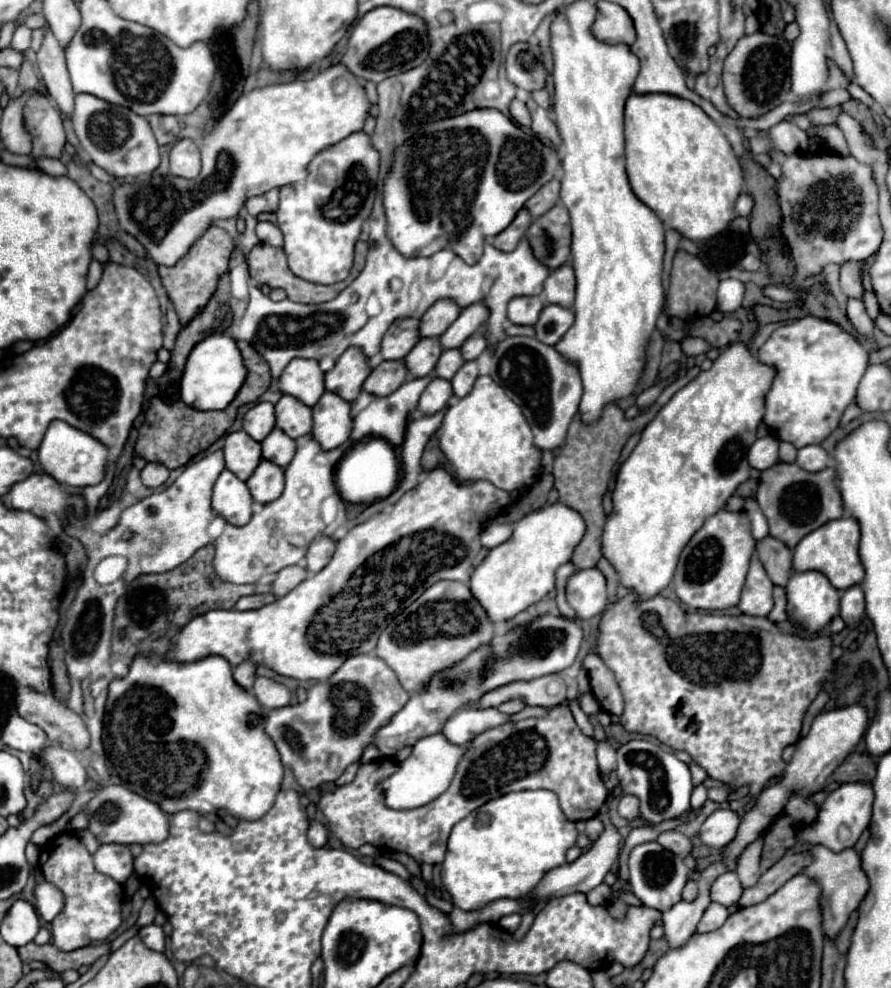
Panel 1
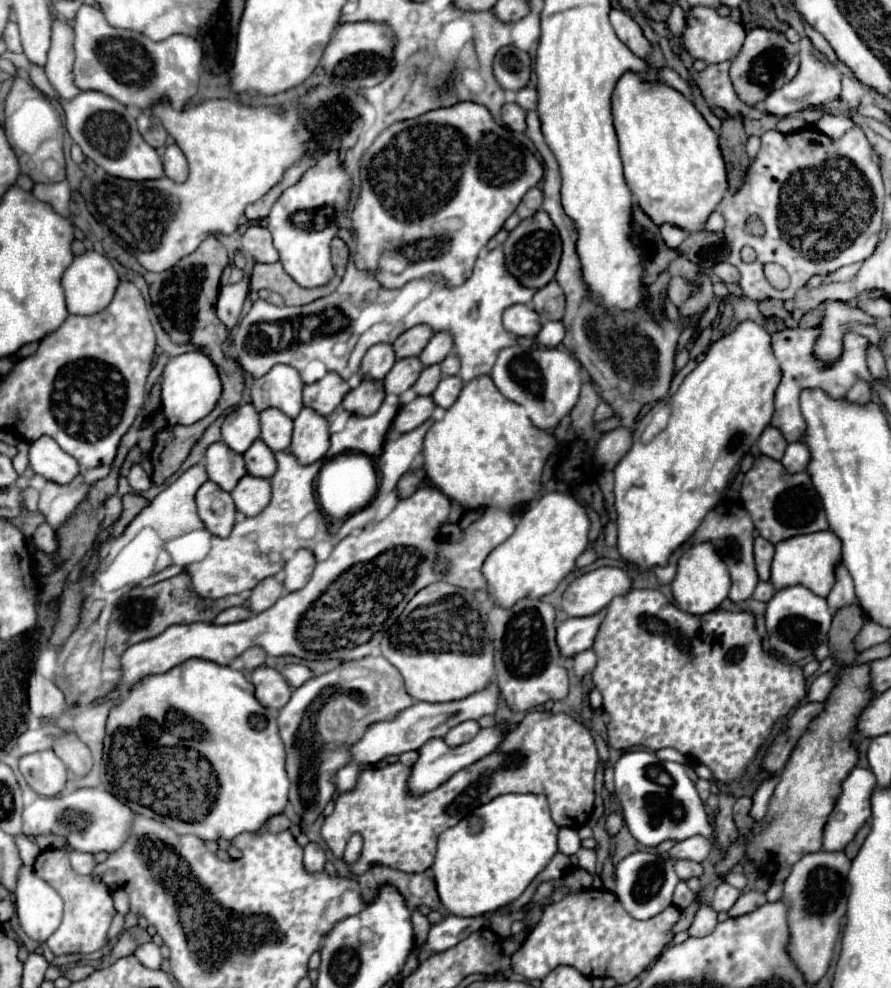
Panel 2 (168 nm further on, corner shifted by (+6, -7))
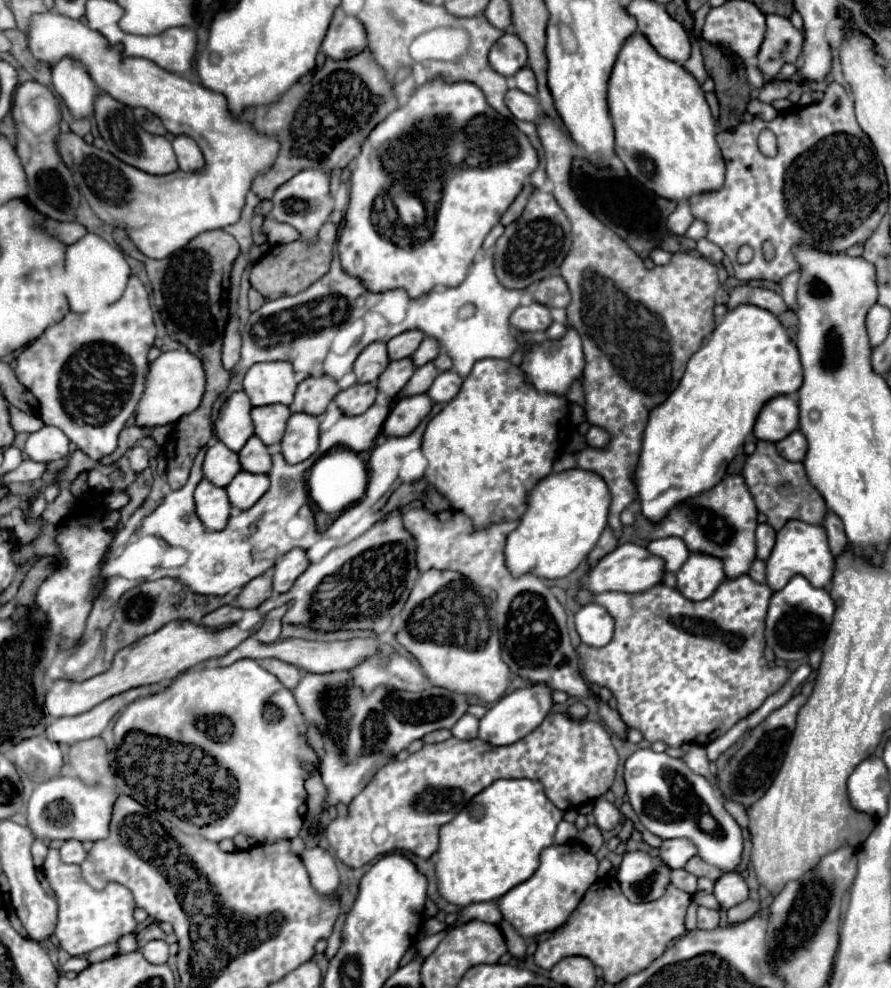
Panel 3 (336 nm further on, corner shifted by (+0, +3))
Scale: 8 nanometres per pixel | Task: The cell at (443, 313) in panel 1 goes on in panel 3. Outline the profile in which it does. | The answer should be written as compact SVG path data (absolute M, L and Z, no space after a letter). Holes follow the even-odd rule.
M403 332L395 338L391 338L387 342L387 354L389 354L389 360L401 360L401 358L409 358L421 344L423 336L421 332Z

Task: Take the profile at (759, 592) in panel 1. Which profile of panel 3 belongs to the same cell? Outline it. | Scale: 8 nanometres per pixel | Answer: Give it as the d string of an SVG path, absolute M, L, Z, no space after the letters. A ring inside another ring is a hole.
M729 474L711 490L675 504L675 508L671 508L671 512L659 524L649 522L639 510L635 514L635 536L647 542L669 536L681 538L689 552L701 552L719 558L729 578L747 574L751 562L755 560L755 528L757 506L741 474Z

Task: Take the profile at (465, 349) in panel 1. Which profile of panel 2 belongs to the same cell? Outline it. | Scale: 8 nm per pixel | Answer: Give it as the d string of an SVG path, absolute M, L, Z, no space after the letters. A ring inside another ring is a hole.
M449 354L443 362L441 362L441 370L443 370L443 376L453 376L461 370L461 362L457 358L457 354Z

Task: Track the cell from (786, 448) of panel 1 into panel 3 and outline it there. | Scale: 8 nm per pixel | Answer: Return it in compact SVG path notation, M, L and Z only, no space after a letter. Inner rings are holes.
M783 394L771 398L761 408L753 434L759 440L779 442L793 430L797 430L797 402L789 394Z

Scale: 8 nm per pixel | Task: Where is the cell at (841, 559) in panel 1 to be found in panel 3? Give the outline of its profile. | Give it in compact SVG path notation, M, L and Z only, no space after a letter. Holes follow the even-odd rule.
M789 520L789 524L785 524L785 528L781 528L777 532L777 540L773 546L771 556L765 560L765 584L777 592L781 590L793 576L801 574L805 576L813 586L817 588L825 588L831 584L833 578L833 564L835 558L829 550L829 542L825 536L825 530L821 526L813 526L813 524L805 524L801 520Z

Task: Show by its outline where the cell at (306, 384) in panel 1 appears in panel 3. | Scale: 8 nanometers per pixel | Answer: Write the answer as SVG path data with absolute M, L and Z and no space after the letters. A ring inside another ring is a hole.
M261 362L249 368L243 378L243 390L251 400L251 406L269 406L293 402L297 388L295 372L289 362Z

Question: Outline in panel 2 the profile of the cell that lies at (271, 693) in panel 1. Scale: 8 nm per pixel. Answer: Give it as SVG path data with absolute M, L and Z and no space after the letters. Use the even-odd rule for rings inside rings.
M259 666L259 670L251 674L251 684L255 686L255 698L259 704L269 710L283 708L291 698L291 686L277 670Z

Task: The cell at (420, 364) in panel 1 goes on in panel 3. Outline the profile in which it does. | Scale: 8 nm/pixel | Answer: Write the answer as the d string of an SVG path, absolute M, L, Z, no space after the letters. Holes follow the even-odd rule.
M411 358L389 362L389 366L377 378L377 384L375 384L377 392L381 392L389 398L395 398L401 392L401 388L407 384L407 380L413 376L413 372L415 372L415 366L413 366Z

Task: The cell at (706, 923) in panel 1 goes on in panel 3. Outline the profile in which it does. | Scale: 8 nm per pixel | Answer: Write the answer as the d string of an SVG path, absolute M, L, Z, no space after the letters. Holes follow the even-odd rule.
M705 906L697 908L697 928L701 930L713 930L719 926L719 912L717 910L709 910Z

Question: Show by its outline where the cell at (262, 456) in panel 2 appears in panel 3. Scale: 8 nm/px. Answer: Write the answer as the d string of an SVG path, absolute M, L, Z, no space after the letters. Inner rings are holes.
M251 436L247 444L239 450L239 464L241 470L251 472L251 474L267 474L271 468L271 454L257 436Z

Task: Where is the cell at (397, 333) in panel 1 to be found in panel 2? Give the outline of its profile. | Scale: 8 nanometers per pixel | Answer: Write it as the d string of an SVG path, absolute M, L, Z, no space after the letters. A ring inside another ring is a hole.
M381 342L381 344L371 346L361 364L363 378L383 380L387 376L387 372L391 370L391 366L395 364L395 360L397 360L397 356L395 356L395 350L391 344Z

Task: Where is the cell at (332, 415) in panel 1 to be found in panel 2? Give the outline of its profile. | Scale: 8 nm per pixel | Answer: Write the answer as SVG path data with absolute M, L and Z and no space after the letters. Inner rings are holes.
M303 408L293 422L295 430L291 440L291 452L299 458L299 462L311 464L325 458L331 438L327 418L311 408Z

